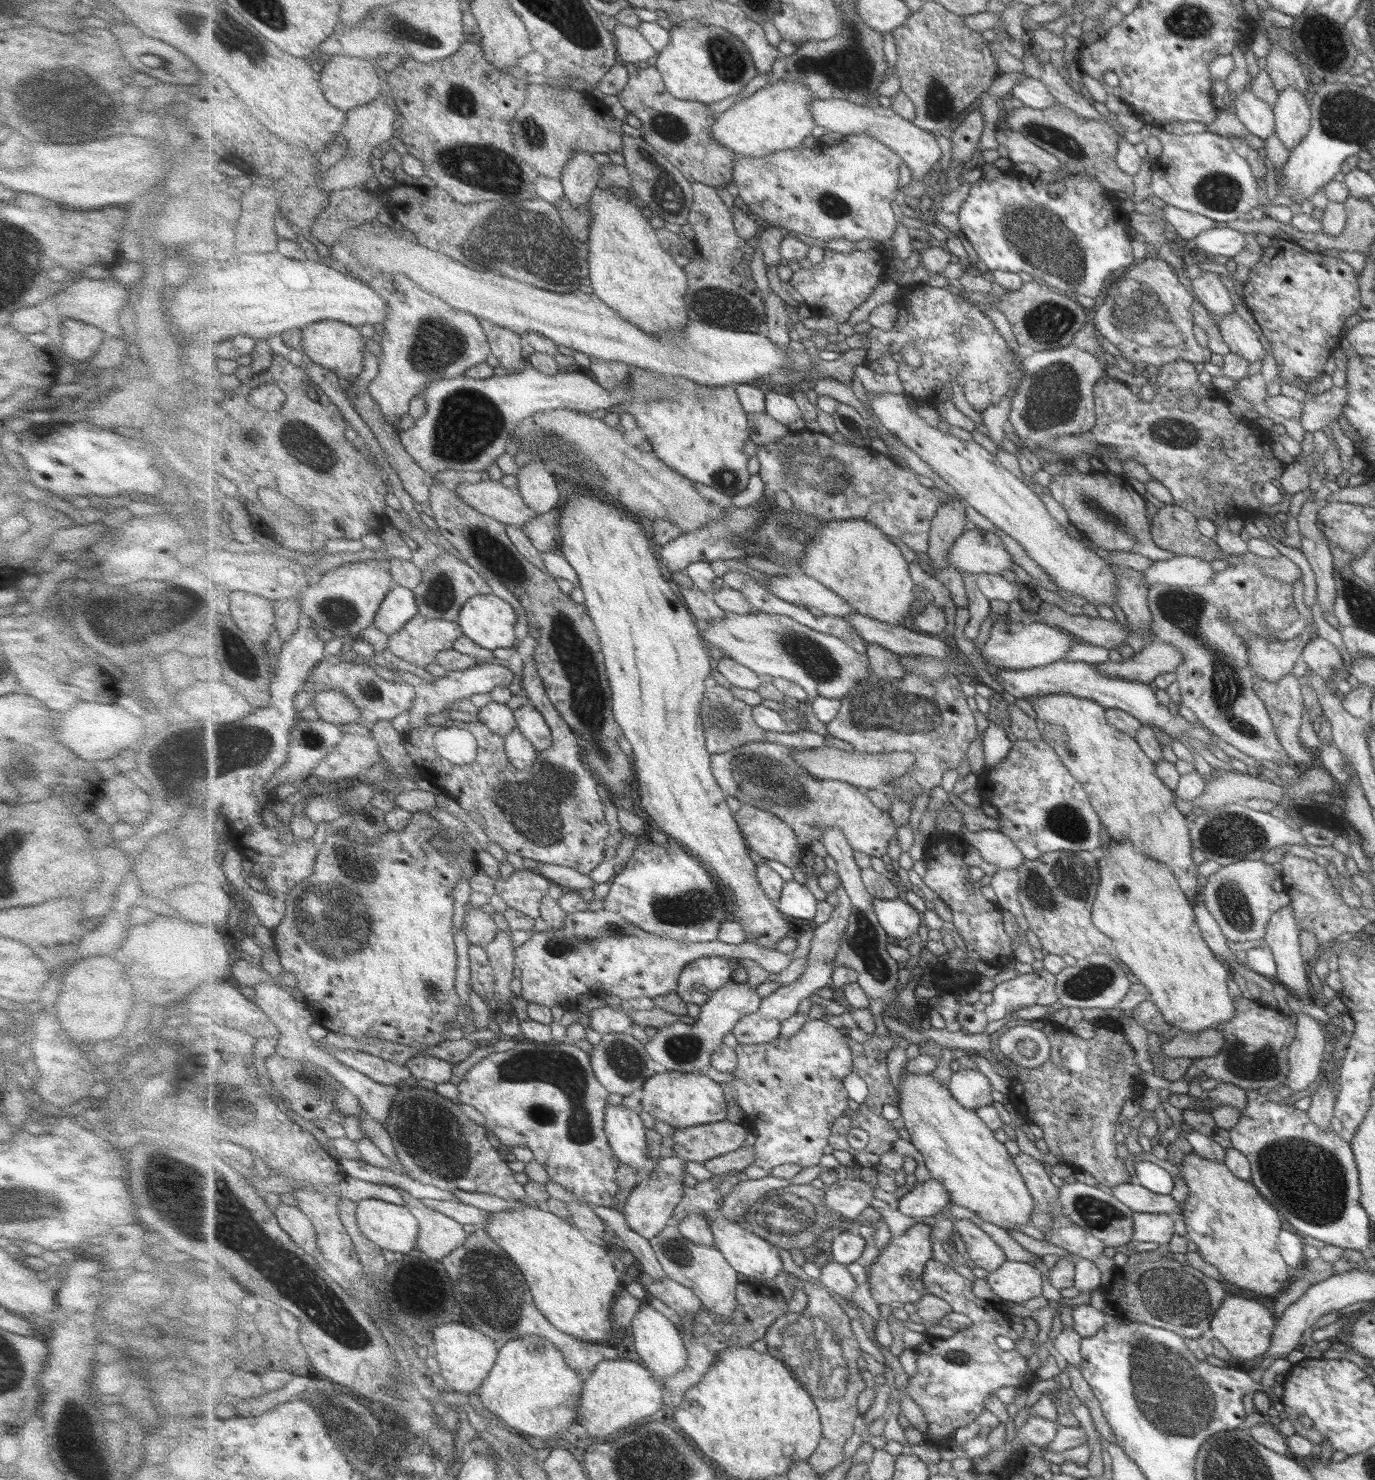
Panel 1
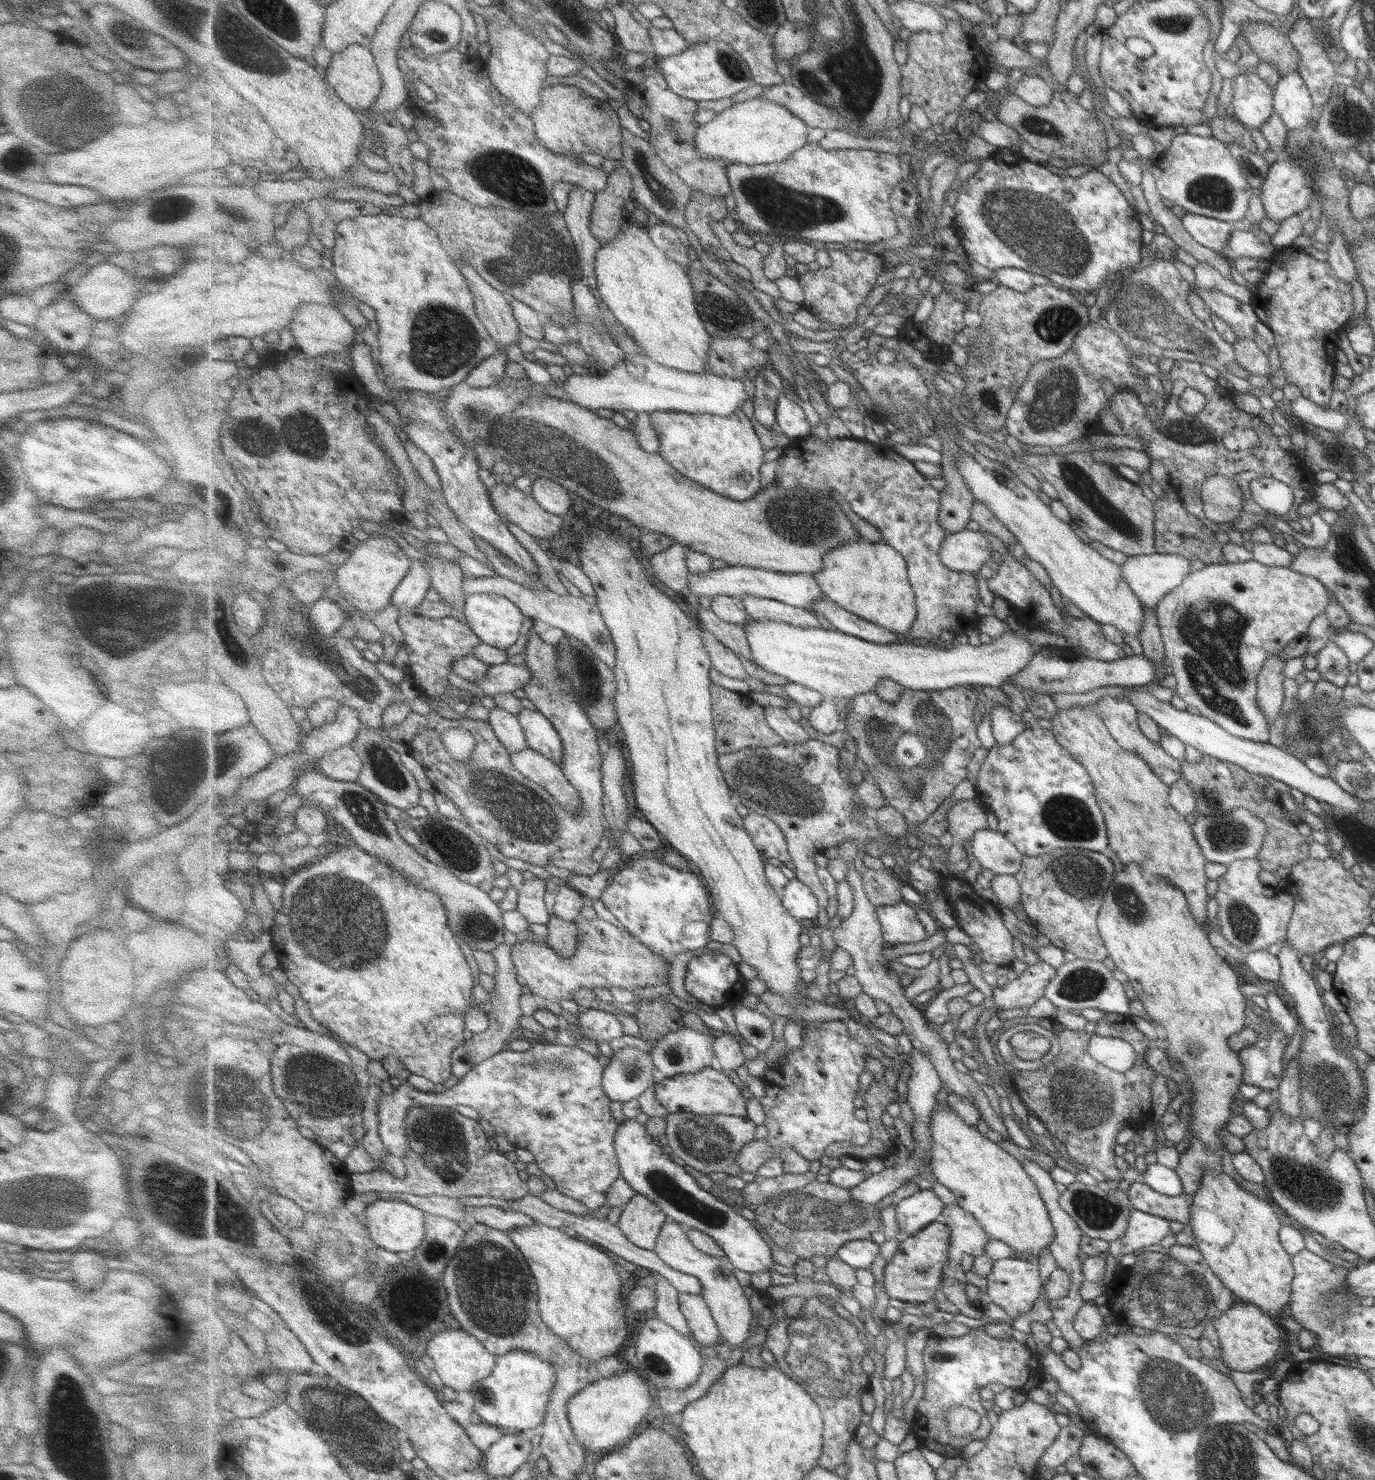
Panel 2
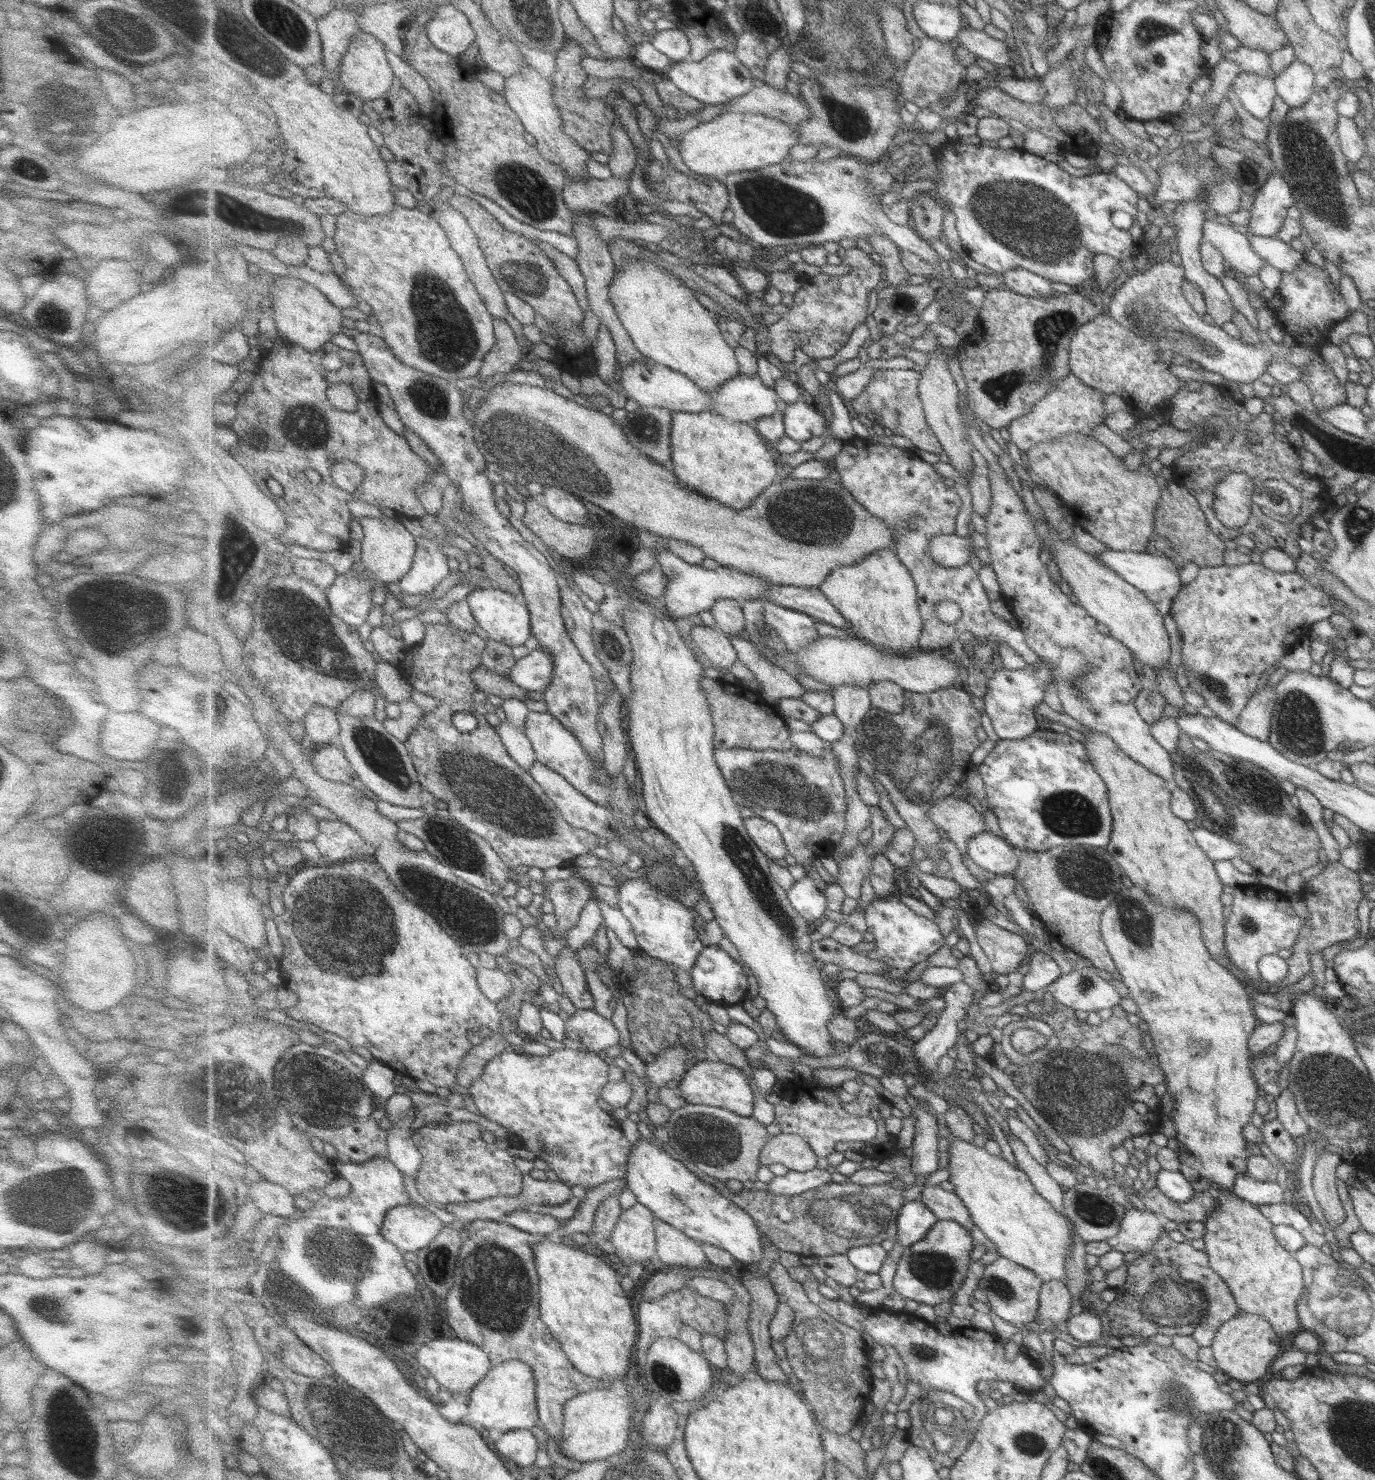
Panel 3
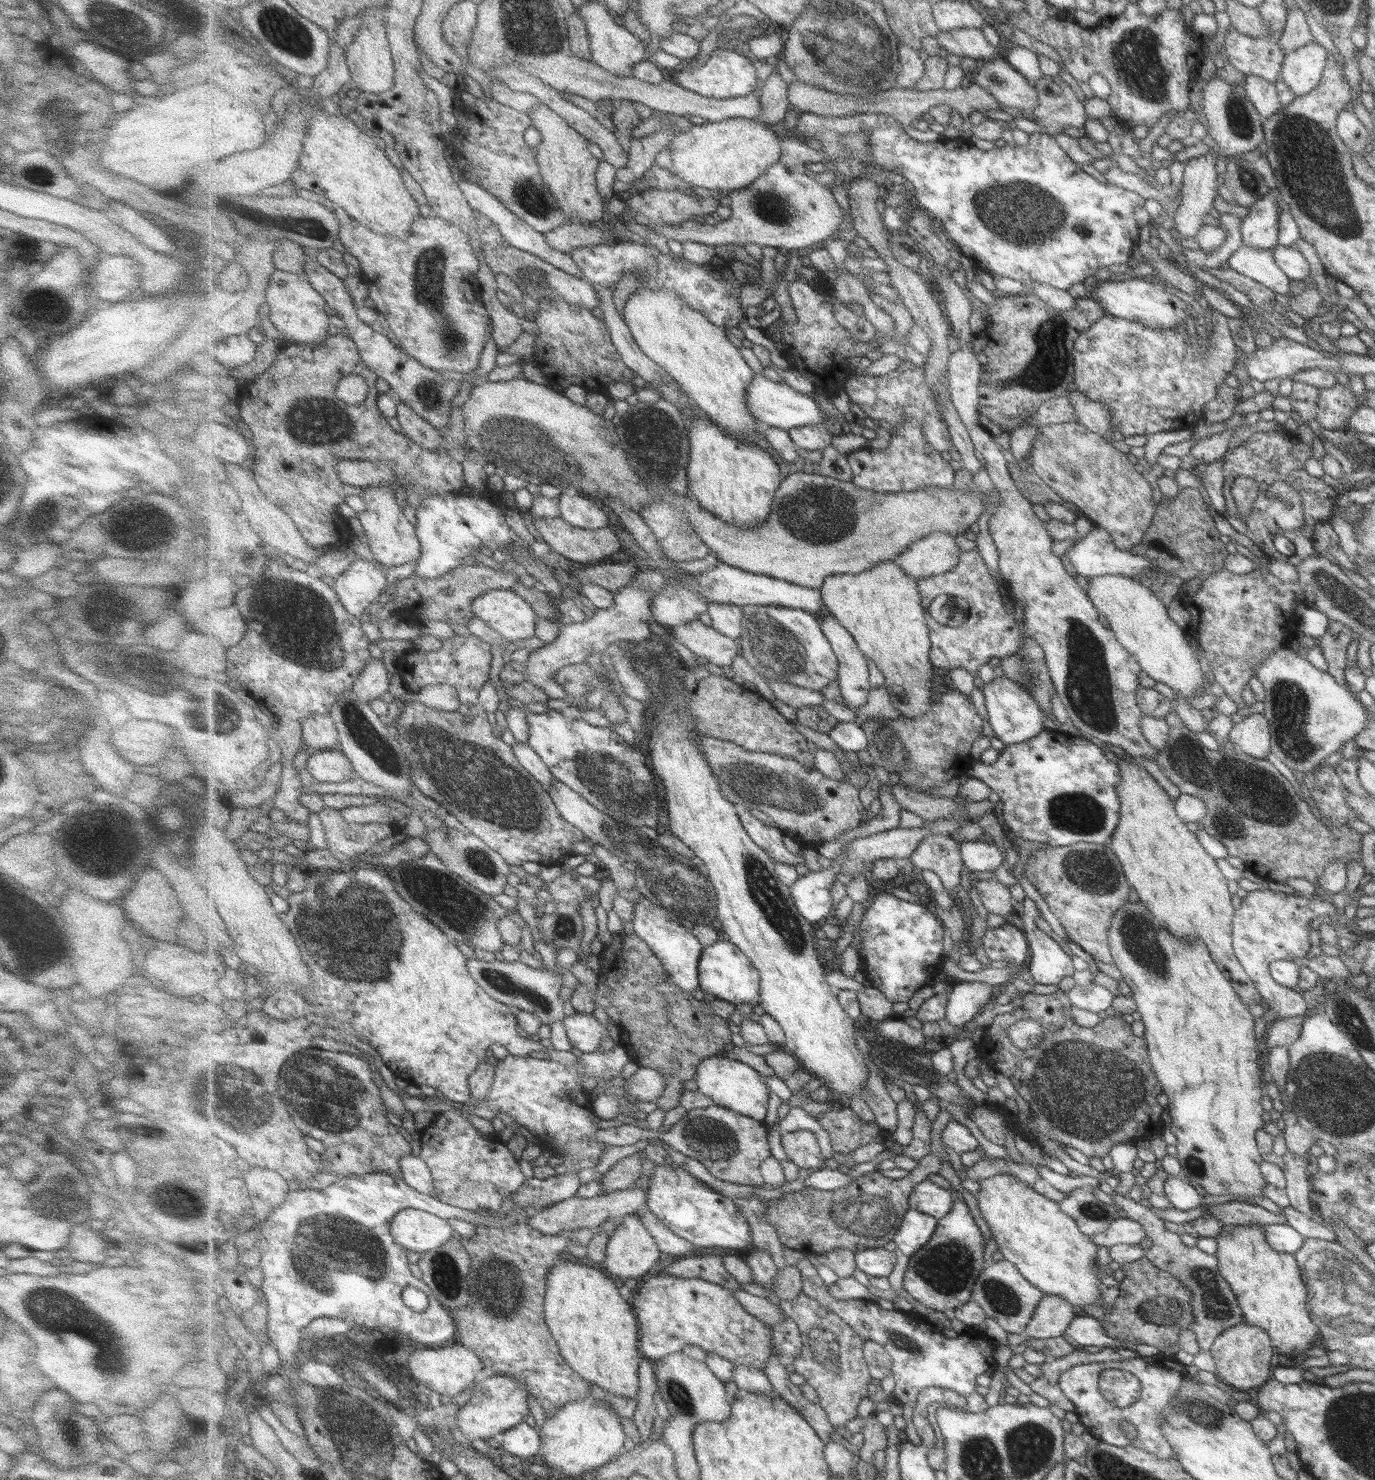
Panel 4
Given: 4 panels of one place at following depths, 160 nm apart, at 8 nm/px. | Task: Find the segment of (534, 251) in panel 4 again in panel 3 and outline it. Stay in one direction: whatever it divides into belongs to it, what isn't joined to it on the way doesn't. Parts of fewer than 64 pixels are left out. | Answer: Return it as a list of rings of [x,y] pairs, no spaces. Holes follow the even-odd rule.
[[[540,242],[538,248],[542,248],[543,252],[546,252],[547,257],[555,263],[555,267],[559,270],[559,274],[564,277],[567,284],[571,286],[583,314],[587,311],[591,312],[591,305],[589,305],[588,293],[586,290],[586,280],[581,273],[577,260],[572,257],[566,256],[560,250],[557,250],[554,246],[551,246],[548,242]]]

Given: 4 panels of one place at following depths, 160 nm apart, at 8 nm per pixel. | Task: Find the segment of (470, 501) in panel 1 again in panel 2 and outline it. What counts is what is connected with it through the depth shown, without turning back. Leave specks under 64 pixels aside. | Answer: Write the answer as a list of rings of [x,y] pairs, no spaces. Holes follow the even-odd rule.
[[[505,483],[496,484],[489,490],[494,507],[504,520],[520,526],[539,541],[549,540],[563,532],[565,520],[547,512],[533,495]]]

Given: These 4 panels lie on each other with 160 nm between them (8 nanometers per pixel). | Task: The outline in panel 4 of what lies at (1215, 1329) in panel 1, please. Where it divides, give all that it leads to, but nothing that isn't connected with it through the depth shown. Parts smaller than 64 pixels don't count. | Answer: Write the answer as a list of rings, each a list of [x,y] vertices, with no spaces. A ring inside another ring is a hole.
[[[1241,1322],[1226,1328],[1215,1338],[1207,1352],[1213,1360],[1216,1379],[1231,1386],[1232,1390],[1249,1392],[1269,1380],[1269,1361],[1274,1348],[1270,1345],[1267,1334],[1256,1326]]]

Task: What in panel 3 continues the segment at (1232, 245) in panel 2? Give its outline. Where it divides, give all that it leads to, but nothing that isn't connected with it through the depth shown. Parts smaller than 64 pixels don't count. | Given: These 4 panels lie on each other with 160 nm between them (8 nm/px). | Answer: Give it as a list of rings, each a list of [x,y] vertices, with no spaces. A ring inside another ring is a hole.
[[[1248,235],[1251,250],[1265,264],[1277,269],[1279,273],[1289,273],[1305,260],[1301,249],[1297,245],[1281,242],[1275,237],[1263,238],[1262,236]]]

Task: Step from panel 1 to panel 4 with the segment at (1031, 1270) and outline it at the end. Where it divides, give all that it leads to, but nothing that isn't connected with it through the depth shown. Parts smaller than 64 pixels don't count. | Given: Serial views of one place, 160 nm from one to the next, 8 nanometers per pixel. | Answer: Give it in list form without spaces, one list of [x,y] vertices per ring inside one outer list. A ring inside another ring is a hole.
[[[1002,1260],[990,1262],[985,1268],[975,1284],[971,1301],[977,1303],[986,1316],[995,1320],[1007,1333],[1024,1335],[1043,1296],[1045,1294],[1026,1280],[1015,1264]]]

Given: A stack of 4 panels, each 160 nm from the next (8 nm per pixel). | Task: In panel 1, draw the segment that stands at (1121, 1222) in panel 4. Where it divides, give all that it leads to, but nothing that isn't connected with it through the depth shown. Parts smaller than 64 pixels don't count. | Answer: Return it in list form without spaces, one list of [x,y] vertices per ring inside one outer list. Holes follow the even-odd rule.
[[[1132,1214],[1132,1234],[1130,1242],[1149,1242],[1165,1246],[1174,1236],[1174,1218],[1163,1214]]]

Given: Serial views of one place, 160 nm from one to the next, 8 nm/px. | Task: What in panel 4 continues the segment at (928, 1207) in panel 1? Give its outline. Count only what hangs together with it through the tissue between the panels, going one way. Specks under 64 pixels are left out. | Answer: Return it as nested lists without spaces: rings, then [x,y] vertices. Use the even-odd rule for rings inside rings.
[[[910,1209],[899,1228],[898,1235],[894,1238],[894,1242],[903,1255],[911,1258],[931,1241],[937,1228],[938,1220],[933,1216]]]

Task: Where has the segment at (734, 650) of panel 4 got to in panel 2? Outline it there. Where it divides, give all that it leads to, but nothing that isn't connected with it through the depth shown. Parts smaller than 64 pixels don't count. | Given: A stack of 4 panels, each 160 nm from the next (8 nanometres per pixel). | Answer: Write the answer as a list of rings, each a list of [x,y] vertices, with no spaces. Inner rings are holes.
[[[703,629],[702,637],[706,644],[707,652],[710,653],[712,660],[712,668],[719,671],[721,674],[731,677],[746,680],[747,674],[743,668],[743,662],[726,644],[723,644],[714,634]]]

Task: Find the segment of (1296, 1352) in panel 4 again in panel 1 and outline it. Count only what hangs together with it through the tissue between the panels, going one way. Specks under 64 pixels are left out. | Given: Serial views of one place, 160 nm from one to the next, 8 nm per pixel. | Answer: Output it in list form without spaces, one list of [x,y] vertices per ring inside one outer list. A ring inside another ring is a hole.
[[[1191,1152],[1181,1165],[1179,1176],[1185,1181],[1188,1193],[1179,1217],[1187,1230],[1184,1238],[1197,1247],[1195,1253],[1213,1266],[1222,1280],[1254,1292],[1257,1297],[1277,1297],[1289,1288],[1292,1272],[1276,1250],[1282,1222],[1279,1213],[1250,1182],[1231,1174],[1221,1162]]]

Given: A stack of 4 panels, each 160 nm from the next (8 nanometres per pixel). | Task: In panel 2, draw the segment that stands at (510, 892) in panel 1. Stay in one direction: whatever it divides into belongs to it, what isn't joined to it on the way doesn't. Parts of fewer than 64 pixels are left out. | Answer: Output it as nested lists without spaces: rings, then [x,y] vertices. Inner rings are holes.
[[[538,878],[525,881],[523,889],[518,892],[516,909],[531,924],[547,924],[550,921],[549,910],[545,904],[546,883]]]

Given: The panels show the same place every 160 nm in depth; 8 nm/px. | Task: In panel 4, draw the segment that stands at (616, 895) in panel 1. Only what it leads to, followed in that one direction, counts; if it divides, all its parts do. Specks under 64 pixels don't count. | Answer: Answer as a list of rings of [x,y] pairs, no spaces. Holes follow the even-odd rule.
[[[642,898],[635,903],[635,916],[632,920],[634,931],[662,960],[663,966],[670,974],[671,980],[687,994],[700,990],[699,963],[702,959],[704,945],[694,935],[681,925],[678,916],[673,916],[666,908],[655,906],[649,899]]]

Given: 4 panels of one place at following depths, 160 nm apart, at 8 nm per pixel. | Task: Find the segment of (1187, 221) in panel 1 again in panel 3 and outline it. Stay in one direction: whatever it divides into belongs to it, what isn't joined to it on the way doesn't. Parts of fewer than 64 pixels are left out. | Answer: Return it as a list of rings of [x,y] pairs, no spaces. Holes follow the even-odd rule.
[[[1206,220],[1202,226],[1202,240],[1220,250],[1222,260],[1231,273],[1257,276],[1264,262],[1251,250],[1248,234],[1241,234],[1224,221]]]

